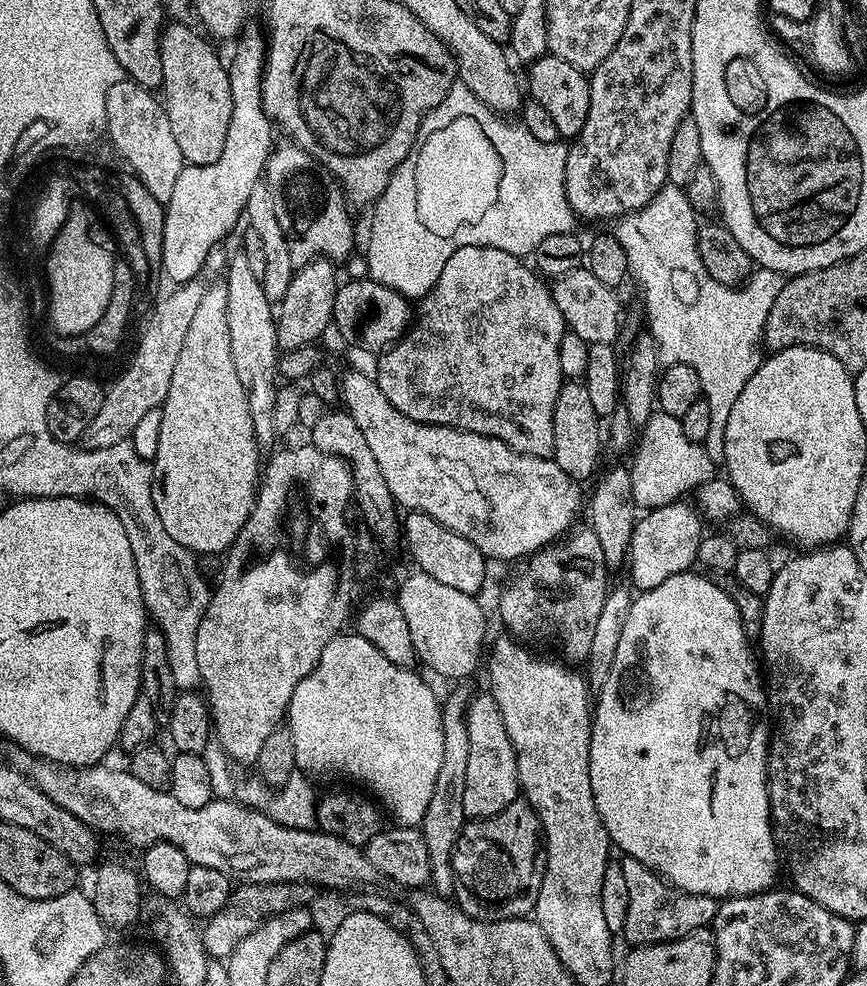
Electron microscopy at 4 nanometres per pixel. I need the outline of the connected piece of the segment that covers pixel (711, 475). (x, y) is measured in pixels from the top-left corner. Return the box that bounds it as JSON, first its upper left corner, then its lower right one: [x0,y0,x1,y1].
[630,411,716,510]

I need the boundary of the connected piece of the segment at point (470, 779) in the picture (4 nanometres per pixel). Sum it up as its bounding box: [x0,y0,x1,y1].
[464,691,521,818]

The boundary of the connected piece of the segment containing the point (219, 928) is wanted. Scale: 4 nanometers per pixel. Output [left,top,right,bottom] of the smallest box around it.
[200,881,318,959]

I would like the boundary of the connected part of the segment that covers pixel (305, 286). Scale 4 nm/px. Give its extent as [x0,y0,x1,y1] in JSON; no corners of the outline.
[276,258,338,353]

